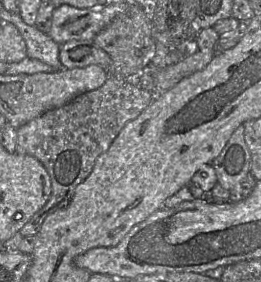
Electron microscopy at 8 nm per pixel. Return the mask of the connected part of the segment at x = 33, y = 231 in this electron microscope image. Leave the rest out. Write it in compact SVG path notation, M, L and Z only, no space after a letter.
M109 76L98 89L85 92L17 129L16 152L36 158L51 178L50 198L20 229L23 237L37 235L46 217L66 205L75 188L92 172L98 156L109 148L129 121L153 102L155 96L130 80Z

